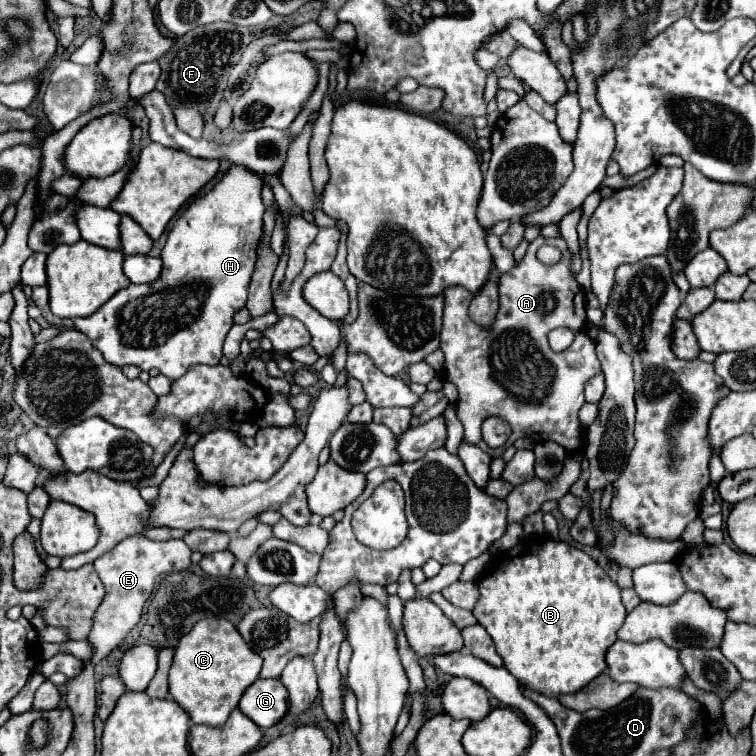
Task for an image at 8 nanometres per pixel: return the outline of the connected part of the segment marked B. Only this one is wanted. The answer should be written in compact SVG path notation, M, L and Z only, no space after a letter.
M547 536L525 538L493 560L477 586L479 600L473 608L473 616L487 628L499 656L505 662L503 666L523 686L557 698L559 694L573 694L581 690L589 684L589 680L605 672L605 648L617 640L617 630L621 628L627 612L621 602L621 588L589 554Z

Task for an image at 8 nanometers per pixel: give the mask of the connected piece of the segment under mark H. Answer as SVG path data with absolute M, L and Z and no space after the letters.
M237 164L231 166L229 172L227 172L207 194L203 194L201 198L193 200L193 202L189 204L189 208L177 218L173 230L169 232L167 244L165 244L165 248L163 248L163 254L161 254L161 258L163 258L163 272L161 272L161 276L159 276L155 282L151 282L151 284L141 284L141 286L131 284L131 286L127 286L125 290L117 292L117 294L115 294L109 302L105 302L95 314L91 314L91 316L87 316L87 318L75 318L75 320L73 320L73 322L75 322L75 328L89 336L89 340L93 342L93 346L103 354L103 358L105 358L109 364L119 366L119 368L123 368L123 366L127 366L127 364L133 364L133 366L137 366L137 368L141 368L141 370L145 370L145 372L149 372L149 370L155 368L155 370L159 370L161 374L165 374L167 378L171 378L171 380L181 378L191 366L197 366L197 364L217 366L217 364L219 364L219 360L221 360L221 356L223 356L223 354L221 354L221 346L223 346L225 334L227 334L229 328L235 324L235 322L233 322L233 316L235 316L235 312L239 312L239 310L245 306L245 302L247 302L247 288L249 288L249 280L251 280L251 274L253 274L253 268L255 268L255 256L257 256L255 248L257 248L257 244L259 244L259 240L261 240L261 232L263 232L263 222L261 222L261 218L263 218L263 214L265 214L265 206L263 206L263 202L261 202L261 186L263 186L263 180L261 180L259 176L255 176L253 172L249 172L249 170L243 168L243 166L237 166Z

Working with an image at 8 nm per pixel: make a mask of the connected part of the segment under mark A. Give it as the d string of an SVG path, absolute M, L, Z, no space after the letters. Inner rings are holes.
M535 238L529 244L529 250L525 258L515 264L515 268L509 274L503 274L499 280L499 310L497 318L491 326L483 328L479 324L473 324L473 320L467 314L467 308L473 300L473 294L467 288L451 286L443 292L445 296L445 308L443 308L443 328L441 328L441 350L445 354L445 378L453 382L459 390L457 400L457 416L465 426L465 440L469 444L477 444L481 450L489 452L491 458L499 458L507 446L511 446L517 438L533 436L539 442L553 440L561 444L569 454L577 452L583 444L583 426L579 422L579 408L585 404L583 398L583 386L593 372L601 372L599 358L595 354L595 342L585 332L585 294L577 286L577 280L571 272L571 254L567 250L567 244L563 238ZM551 244L561 248L563 260L557 266L545 266L537 260L535 252L539 246ZM567 326L575 334L575 344L569 346L565 352L557 354L547 344L547 334L553 328ZM499 416L511 426L511 436L505 446L501 448L489 448L481 438L481 424L485 418Z

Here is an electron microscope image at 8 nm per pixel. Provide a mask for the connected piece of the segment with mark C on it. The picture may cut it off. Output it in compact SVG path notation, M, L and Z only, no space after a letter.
M219 616L203 618L191 628L191 632L187 632L179 640L175 648L173 666L169 670L169 694L191 716L193 724L221 726L229 718L231 710L237 708L239 698L245 692L245 688L249 688L259 678L261 666L263 666L263 658L247 646L243 636L237 632L237 628L229 620L219 618Z

